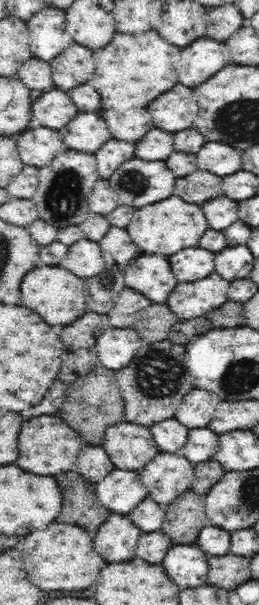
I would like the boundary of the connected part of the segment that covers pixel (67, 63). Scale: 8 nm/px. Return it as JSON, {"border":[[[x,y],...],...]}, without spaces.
{"border":[[[74,41],[50,64],[53,86],[65,92],[89,81],[95,71],[93,51]]]}

